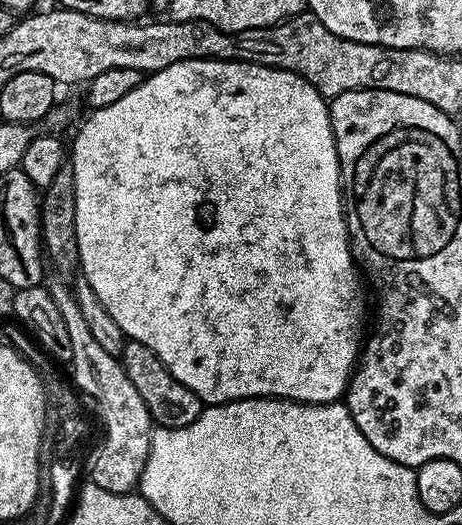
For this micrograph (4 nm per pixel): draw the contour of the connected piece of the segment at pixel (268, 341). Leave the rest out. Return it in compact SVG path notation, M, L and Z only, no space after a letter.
M190 59L190 60L189 60L189 61L183 61L183 62L182 62L182 63L174 63L174 64L173 64L173 65L172 65L172 66L171 66L171 67L166 67L166 68L165 68L165 69L163 69L163 70L162 70L162 71L158 71L158 72L157 72L157 73L154 73L154 74L151 74L151 75L148 75L148 76L145 76L145 77L144 77L144 78L143 78L143 80L141 80L141 82L140 82L140 85L139 85L139 86L138 86L138 87L134 87L134 91L130 91L130 95L122 95L122 99L118 99L118 103L110 103L110 107L102 107L102 108L101 108L101 109L94 109L94 110L91 110L91 112L89 112L89 113L88 113L88 114L87 114L87 115L88 115L88 116L89 116L89 117L88 117L88 118L86 118L86 119L85 119L85 121L84 121L84 126L82 126L82 127L81 127L81 129L80 129L80 134L78 134L78 135L77 135L77 137L76 137L76 138L74 138L74 139L73 139L73 141L72 141L72 145L71 145L71 141L70 141L70 162L71 162L71 165L72 165L72 167L73 167L73 173L74 173L74 187L75 187L75 188L76 188L76 191L77 191L77 241L78 241L78 255L79 255L79 256L80 256L80 263L79 263L79 272L80 272L80 273L81 273L81 274L82 274L82 276L83 276L83 277L85 277L85 279L86 279L86 280L88 280L88 282L89 282L89 283L90 283L90 287L94 287L94 295L98 295L98 299L102 299L102 307L106 307L106 311L110 311L110 319L114 319L114 323L118 323L118 327L122 327L122 331L123 331L123 332L124 332L124 335L125 335L125 338L127 338L127 340L129 340L129 341L137 341L137 342L138 342L138 343L142 343L142 344L143 344L143 345L145 345L145 346L146 346L146 347L150 347L150 351L154 351L154 352L155 352L155 353L156 353L156 354L157 354L157 355L158 355L158 359L159 359L159 360L160 360L160 361L161 361L161 362L162 362L162 363L163 363L163 364L164 364L164 365L165 365L165 367L166 367L166 368L167 368L167 369L168 369L168 370L169 370L169 371L170 371L170 375L174 375L174 379L178 379L178 383L182 383L182 384L183 384L183 385L185 385L185 386L186 386L186 387L190 387L190 391L194 391L194 395L198 395L198 399L199 399L199 400L200 400L200 401L202 401L202 402L204 402L204 404L205 404L205 406L210 406L210 405L224 405L224 404L225 404L225 403L227 403L227 401L241 401L241 400L242 400L242 399L246 399L246 398L247 398L247 397L278 397L278 398L280 398L280 400L281 400L281 401L303 401L303 402L304 402L304 404L306 404L306 405L330 405L330 404L333 404L333 403L336 403L336 402L339 402L339 401L340 401L340 400L341 400L341 398L343 398L343 397L344 397L344 396L345 396L345 394L347 394L347 391L348 391L348 380L349 380L349 379L350 379L350 378L352 378L352 371L353 371L353 369L355 369L355 368L356 368L356 363L357 363L357 360L358 360L358 358L359 358L359 356L360 356L360 351L361 351L361 348L362 348L362 333L361 333L361 337L360 337L360 281L361 281L361 282L362 282L362 277L361 277L361 274L360 274L360 273L359 273L359 272L358 272L358 266L357 266L357 264L356 264L356 262L355 262L355 260L354 260L354 258L353 258L353 256L352 256L352 244L351 244L351 243L350 243L350 239L349 239L349 238L348 238L348 222L347 222L347 220L346 220L346 218L345 218L345 216L344 216L344 198L343 198L343 196L342 196L342 190L341 190L341 187L340 187L340 164L339 164L339 163L338 163L338 151L337 151L337 150L336 150L336 144L335 144L335 143L334 143L334 131L333 131L333 130L332 130L332 124L331 124L331 123L330 123L330 115L329 115L329 114L328 114L328 106L329 106L329 102L328 102L328 101L327 101L327 100L326 100L326 98L325 98L325 97L323 97L323 96L322 96L322 95L321 95L321 93L320 93L320 92L318 92L318 91L317 91L317 89L316 89L316 88L314 88L314 86L313 86L313 85L312 85L312 84L311 84L311 83L309 83L309 81L307 81L307 80L306 80L306 79L302 79L302 78L301 78L301 77L300 77L300 76L298 76L298 74L296 74L296 73L291 73L291 72L290 72L290 71L286 71L286 70L285 70L285 69L275 69L275 68L274 68L274 67L270 67L270 66L269 66L269 65L259 65L259 64L258 64L258 63L250 63L250 62L249 62L249 61L211 61L211 60L210 60L210 59Z

